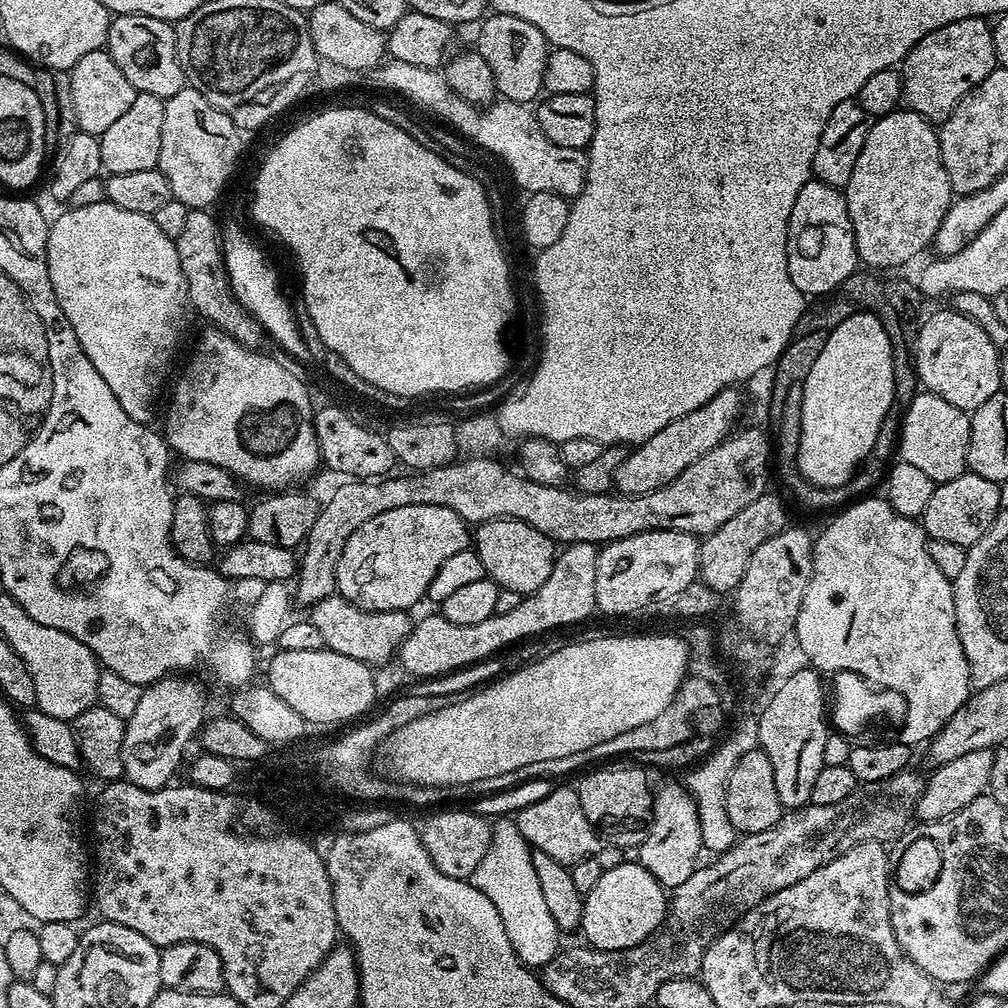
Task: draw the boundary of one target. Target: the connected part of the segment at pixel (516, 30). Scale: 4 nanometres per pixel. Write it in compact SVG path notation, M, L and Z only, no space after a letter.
M501 12L485 15L479 28L474 48L482 58L486 58L490 71L494 74L497 93L503 99L531 105L541 95L544 67L550 51L549 42L542 30L538 30L538 26L530 26L530 22L522 18Z

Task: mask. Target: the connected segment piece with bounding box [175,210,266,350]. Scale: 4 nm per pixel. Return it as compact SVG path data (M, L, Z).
M189 210L182 234L178 234L176 249L178 262L182 262L182 274L186 278L188 298L194 312L208 319L207 323L230 334L242 346L257 350L265 347L266 333L264 327L244 309L240 300L232 295L232 286L228 283L228 268L224 264L224 245L222 228L208 210Z

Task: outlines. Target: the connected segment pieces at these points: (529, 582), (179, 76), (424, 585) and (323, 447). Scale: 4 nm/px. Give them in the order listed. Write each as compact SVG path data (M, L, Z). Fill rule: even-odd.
M487 520L474 532L474 547L482 558L484 575L506 592L531 594L550 578L550 570L558 555L557 545L549 536L534 530L521 520Z
M138 14L113 15L108 25L106 51L114 58L114 62L118 62L118 70L122 70L122 74L126 74L130 86L134 86L137 92L154 94L159 100L165 101L174 94L178 94L178 90L186 87L184 71L176 49L176 29L167 20L139 16Z
M398 506L398 510L386 510L370 518L370 522L358 526L358 530L350 534L338 558L336 591L363 612L412 610L420 599L422 601L425 599L430 582L442 566L442 562L446 562L450 554L458 554L458 550L469 547L469 544L470 525L468 521L454 514L454 510L446 506Z
M324 406L315 413L316 441L320 447L323 467L332 472L341 472L341 477L357 480L376 480L384 478L397 467L398 461L394 450L390 450L387 435L359 425L340 408Z

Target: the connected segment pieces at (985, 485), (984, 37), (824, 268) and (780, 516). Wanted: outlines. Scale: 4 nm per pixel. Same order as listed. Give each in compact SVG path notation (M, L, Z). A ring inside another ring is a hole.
M965 470L958 478L950 478L950 482L937 484L934 494L930 494L922 517L924 535L942 542L954 542L954 546L967 550L987 534L988 527L1001 511L999 483Z
M971 16L970 18L958 18L958 22L950 22L950 26L942 26L926 34L900 63L903 82L900 95L901 105L907 111L918 113L932 124L941 124L947 120L971 91L998 66L992 31L993 25L985 17Z
M815 178L808 180L802 190L794 210L790 210L788 223L788 269L790 282L806 298L824 298L836 291L841 282L857 271L858 257L854 230L846 206L846 198L839 188L831 188Z
M765 490L746 510L738 510L730 522L722 522L718 530L700 540L700 566L698 569L699 583L710 586L710 590L721 594L735 593L742 582L742 574L746 574L746 566L750 566L750 558L762 542L766 542L774 534L783 532L789 527L788 512L784 504L772 493Z

